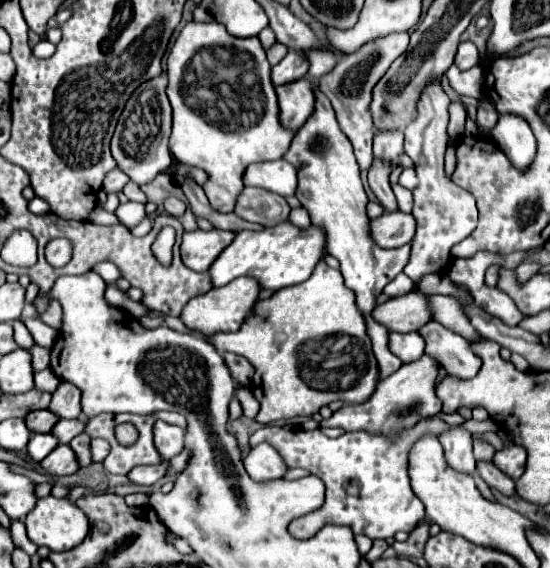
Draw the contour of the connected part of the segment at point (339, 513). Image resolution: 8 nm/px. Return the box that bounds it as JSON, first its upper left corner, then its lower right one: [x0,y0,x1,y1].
[250,417,448,539]

